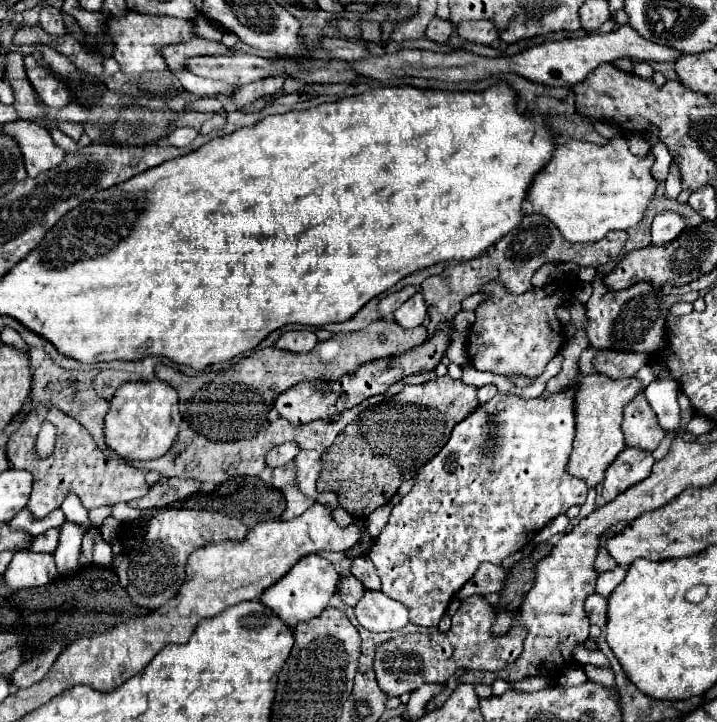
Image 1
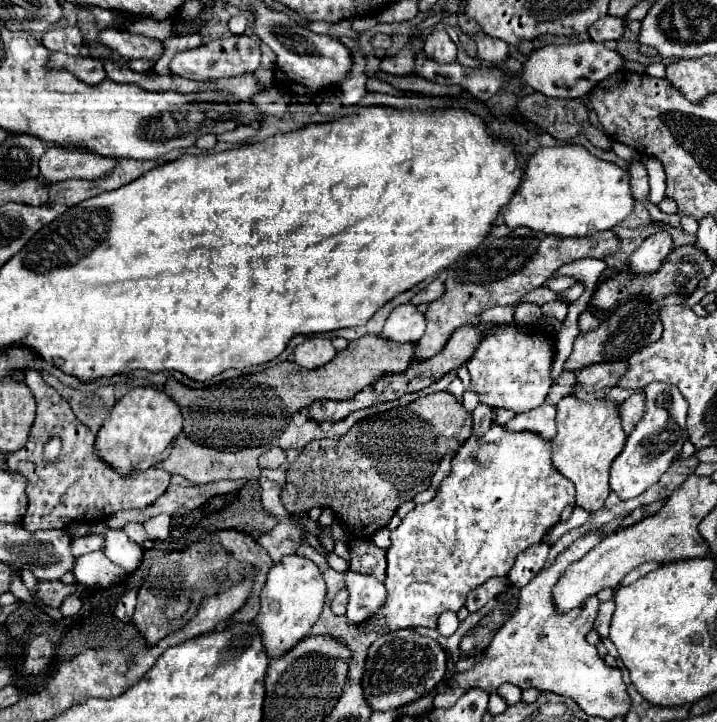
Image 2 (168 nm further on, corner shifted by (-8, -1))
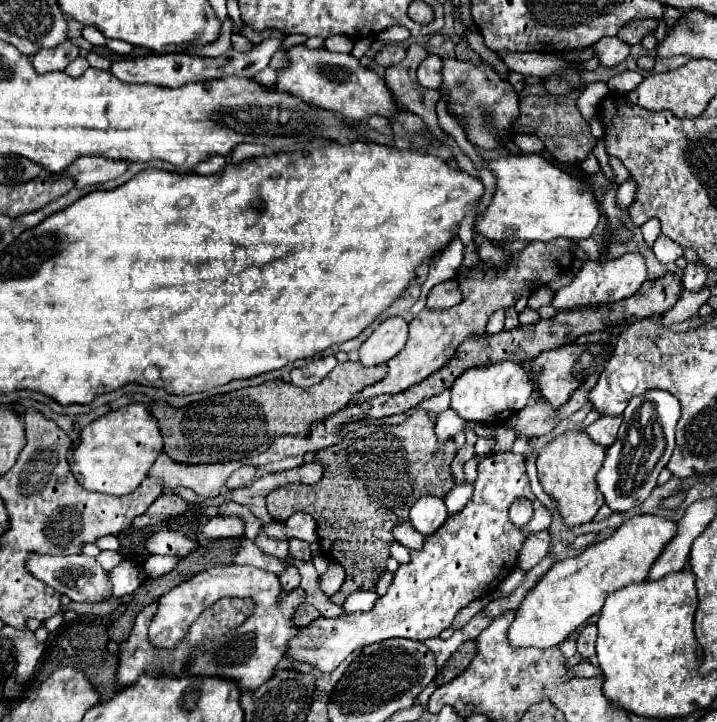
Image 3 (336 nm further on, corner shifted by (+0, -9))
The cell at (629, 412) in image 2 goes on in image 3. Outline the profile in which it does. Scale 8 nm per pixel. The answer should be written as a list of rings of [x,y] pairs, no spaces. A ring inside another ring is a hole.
[[[600,416],[596,422],[592,422],[586,428],[586,432],[594,442],[598,442],[602,446],[612,446],[616,442],[616,432],[618,432],[622,420],[624,420],[622,416]]]

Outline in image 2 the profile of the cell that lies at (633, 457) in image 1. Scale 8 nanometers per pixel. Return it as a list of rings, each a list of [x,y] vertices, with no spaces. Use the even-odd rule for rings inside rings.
[[[650,382],[642,388],[642,392],[646,396],[644,416],[636,424],[634,432],[626,438],[626,446],[620,452],[620,456],[616,456],[616,460],[612,462],[610,470],[610,488],[620,496],[620,500],[636,498],[642,492],[646,492],[652,484],[656,484],[688,438],[686,432],[688,402],[680,394],[680,390],[672,384]]]

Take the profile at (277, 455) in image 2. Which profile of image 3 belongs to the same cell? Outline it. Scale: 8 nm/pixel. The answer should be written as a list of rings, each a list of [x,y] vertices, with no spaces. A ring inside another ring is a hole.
[[[244,466],[244,468],[236,470],[236,472],[228,478],[226,488],[232,490],[232,488],[238,488],[238,486],[248,486],[248,484],[256,478],[256,470],[258,470],[256,466]]]

